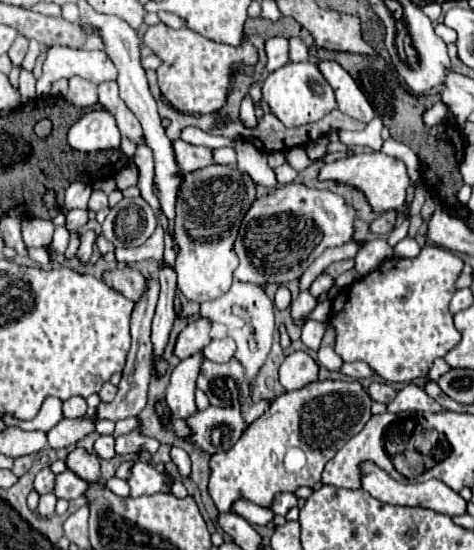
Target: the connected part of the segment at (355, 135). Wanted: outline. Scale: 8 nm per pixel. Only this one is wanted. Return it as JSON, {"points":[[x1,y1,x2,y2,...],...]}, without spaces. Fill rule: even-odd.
{"points":[[376,116,367,124,365,130,361,130,361,132,339,132,339,138,347,146,361,144,361,146,369,146,373,150,381,150,381,144,383,144,381,128,383,128,383,121,379,116]]}

